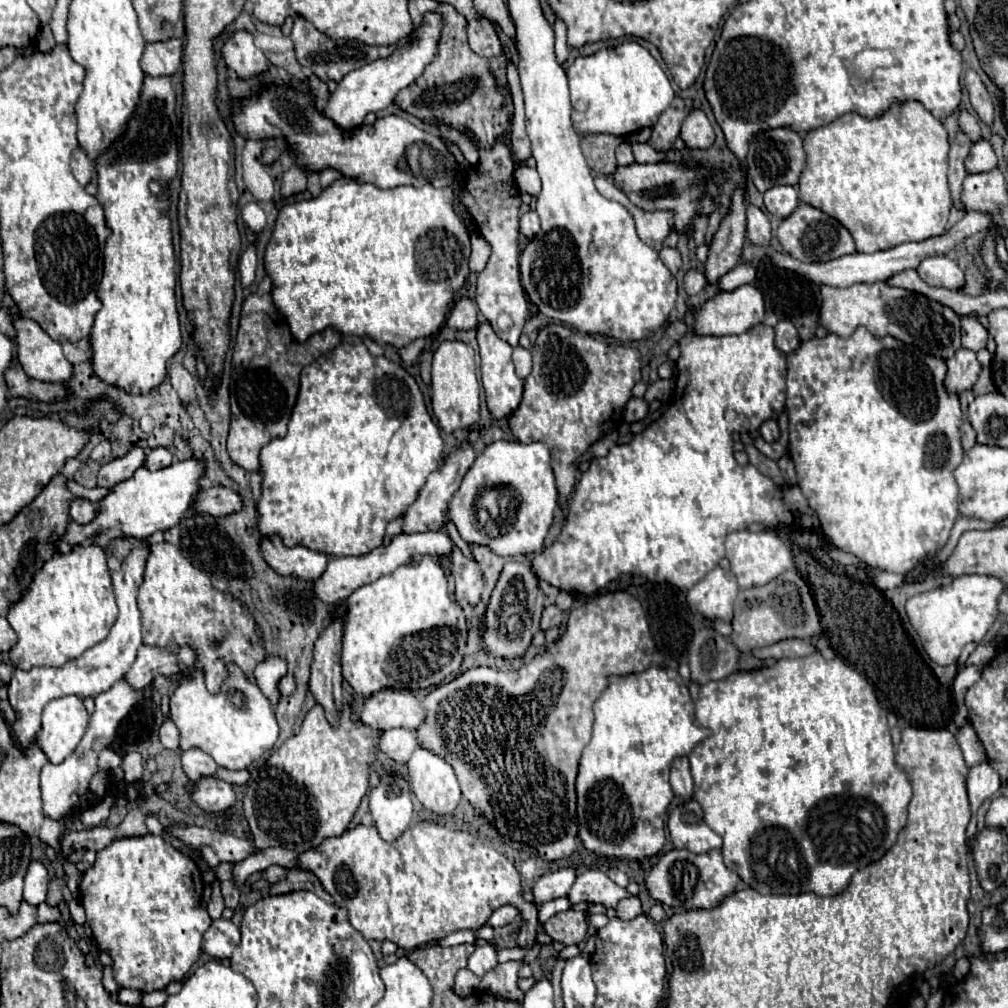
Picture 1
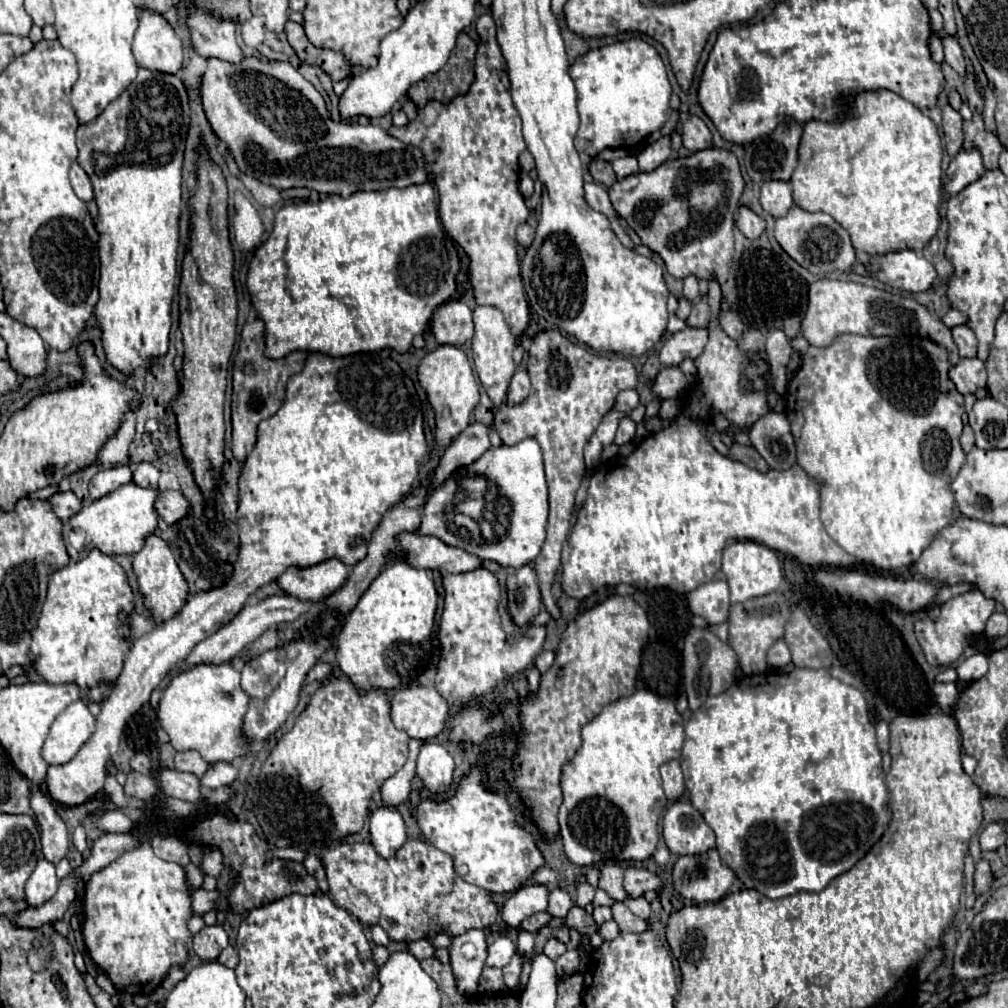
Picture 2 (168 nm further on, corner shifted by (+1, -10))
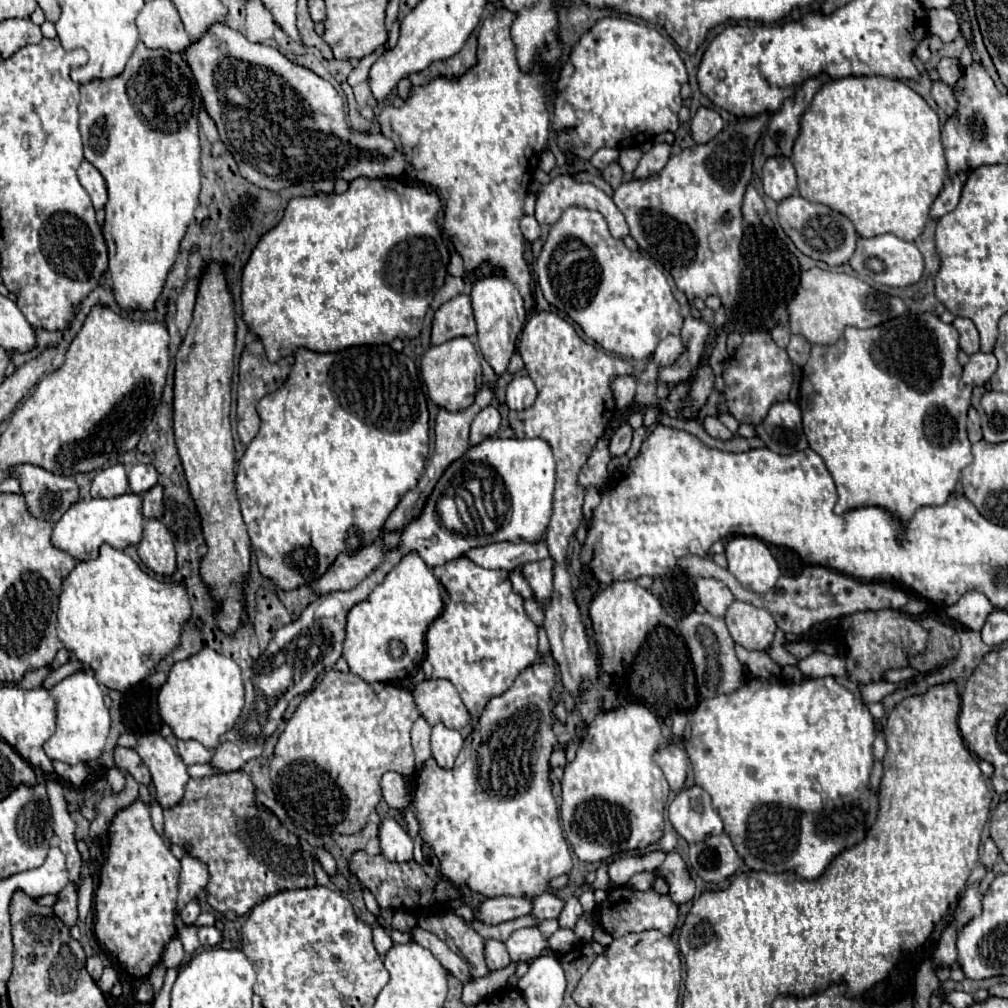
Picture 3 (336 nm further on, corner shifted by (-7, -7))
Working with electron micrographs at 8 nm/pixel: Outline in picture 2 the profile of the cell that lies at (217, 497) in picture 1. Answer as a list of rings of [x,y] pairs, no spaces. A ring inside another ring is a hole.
[[[164,490],[164,492],[158,492],[154,508],[156,508],[156,514],[166,524],[174,524],[188,514],[190,502],[178,490]]]

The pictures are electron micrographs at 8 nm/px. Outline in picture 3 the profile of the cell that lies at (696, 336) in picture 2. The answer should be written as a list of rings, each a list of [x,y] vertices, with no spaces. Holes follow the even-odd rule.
[[[668,335],[668,337],[662,339],[660,345],[656,347],[656,351],[654,351],[654,361],[656,361],[660,367],[668,367],[668,365],[672,365],[682,353],[684,353],[682,339],[676,337],[676,335]]]

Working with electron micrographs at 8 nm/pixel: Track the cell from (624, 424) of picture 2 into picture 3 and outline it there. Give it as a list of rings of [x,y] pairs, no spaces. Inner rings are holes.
[[[624,423],[624,425],[614,433],[614,437],[612,437],[612,441],[610,441],[610,453],[612,453],[614,457],[626,455],[626,451],[630,449],[630,443],[632,443],[632,435],[634,435],[634,429],[632,429],[628,423]]]

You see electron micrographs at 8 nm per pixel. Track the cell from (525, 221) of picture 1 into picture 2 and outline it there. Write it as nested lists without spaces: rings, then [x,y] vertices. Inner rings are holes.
[[[520,224],[518,230],[516,230],[516,238],[518,238],[518,244],[528,248],[534,240],[534,228],[530,224]]]

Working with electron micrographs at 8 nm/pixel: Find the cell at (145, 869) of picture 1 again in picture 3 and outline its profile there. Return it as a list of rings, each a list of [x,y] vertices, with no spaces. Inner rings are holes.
[[[136,801],[128,809],[120,811],[110,823],[110,849],[106,863],[100,869],[100,885],[94,893],[94,933],[106,951],[118,961],[118,965],[134,979],[148,979],[150,971],[162,961],[164,947],[176,937],[176,899],[178,899],[180,861],[170,853],[164,839],[154,831],[150,809]]]

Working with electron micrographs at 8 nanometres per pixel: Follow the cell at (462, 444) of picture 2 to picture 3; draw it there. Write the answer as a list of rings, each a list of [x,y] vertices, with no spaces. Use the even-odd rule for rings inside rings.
[[[488,405],[486,409],[482,409],[482,411],[476,415],[476,419],[472,421],[470,445],[476,447],[476,445],[480,445],[484,439],[494,437],[496,431],[498,431],[498,427],[500,427],[498,419],[500,419],[500,413],[498,413],[496,405]]]

